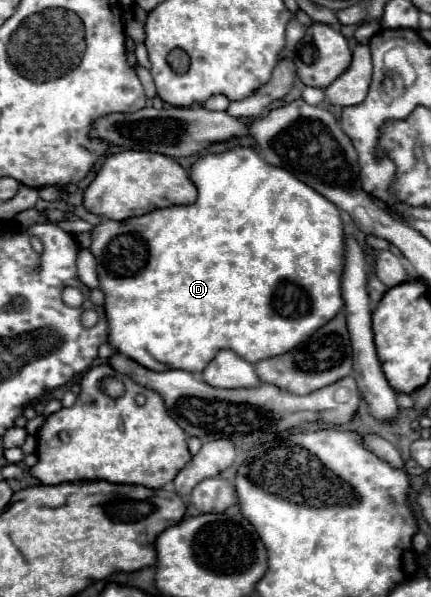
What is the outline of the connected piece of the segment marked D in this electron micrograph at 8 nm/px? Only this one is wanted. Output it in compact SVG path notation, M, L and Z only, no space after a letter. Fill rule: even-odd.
M233 147L223 153L207 153L205 157L199 157L189 169L189 179L197 187L195 203L155 209L147 215L129 217L125 221L103 221L93 229L93 243L89 249L97 257L99 281L101 289L105 291L109 341L119 353L131 357L133 361L153 371L183 369L191 373L201 373L205 369L205 363L209 363L209 359L213 359L213 355L217 355L217 351L221 349L231 349L245 361L257 363L261 359L269 359L273 355L281 355L293 349L297 343L305 341L309 335L313 335L313 331L317 331L317 327L323 327L329 319L333 319L333 315L343 309L341 275L345 267L345 227L339 209L327 199L323 199L317 191L303 185L297 177L293 177L293 181L283 181L281 177L293 175L283 167L269 165L265 159L261 159L255 147ZM297 267L305 267L303 277L297 277Z

